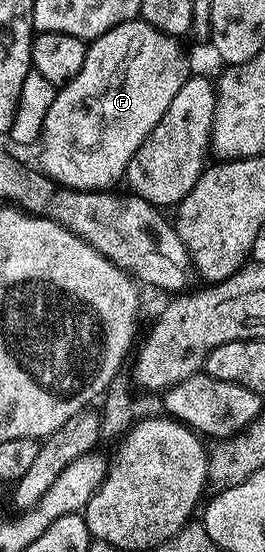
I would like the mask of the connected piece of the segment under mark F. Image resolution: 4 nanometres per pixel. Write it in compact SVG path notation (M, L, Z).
M142 18L113 26L113 30L101 34L96 40L87 44L85 66L81 66L78 74L68 84L62 85L56 91L53 106L49 106L49 114L45 118L45 126L43 127L41 140L42 144L44 143L44 150L47 151L47 168L45 167L45 172L55 181L56 185L64 188L76 188L82 192L97 192L110 189L115 186L111 184L117 183L118 180L122 181L126 177L127 167L133 158L133 154L137 154L141 142L145 142L145 138L149 138L153 126L157 126L157 122L161 122L161 114L165 114L165 110L169 110L169 102L173 102L177 90L187 81L189 69L187 69L186 58L179 53L179 44L180 41L176 37L166 36L163 32L158 32L156 28L145 23Z

